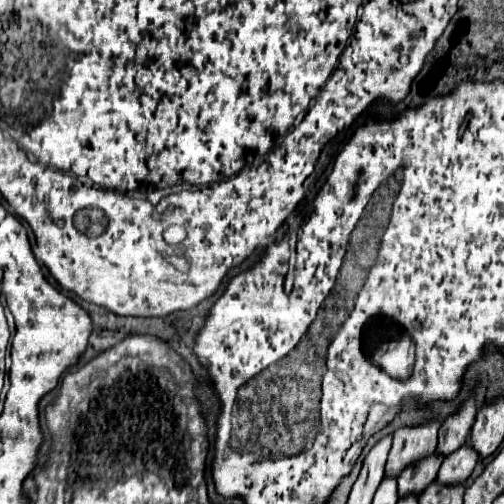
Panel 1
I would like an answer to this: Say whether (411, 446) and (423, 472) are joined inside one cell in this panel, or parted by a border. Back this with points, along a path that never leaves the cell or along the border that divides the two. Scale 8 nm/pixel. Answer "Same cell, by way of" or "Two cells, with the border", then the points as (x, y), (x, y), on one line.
Two cells, with the border (397, 478), (407, 468), (422, 462), (425, 458), (431, 457), (436, 453)

